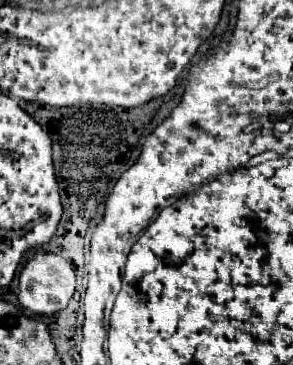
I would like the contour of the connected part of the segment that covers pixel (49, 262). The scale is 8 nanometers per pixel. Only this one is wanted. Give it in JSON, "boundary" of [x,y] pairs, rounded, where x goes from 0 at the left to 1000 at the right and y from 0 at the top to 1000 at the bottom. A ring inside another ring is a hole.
{"boundary":[[[123,693],[116,704],[102,704],[61,770],[68,770],[68,808],[61,808],[68,836],[123,863],[177,863],[212,852],[246,819],[259,786],[246,721],[191,693]]]}

